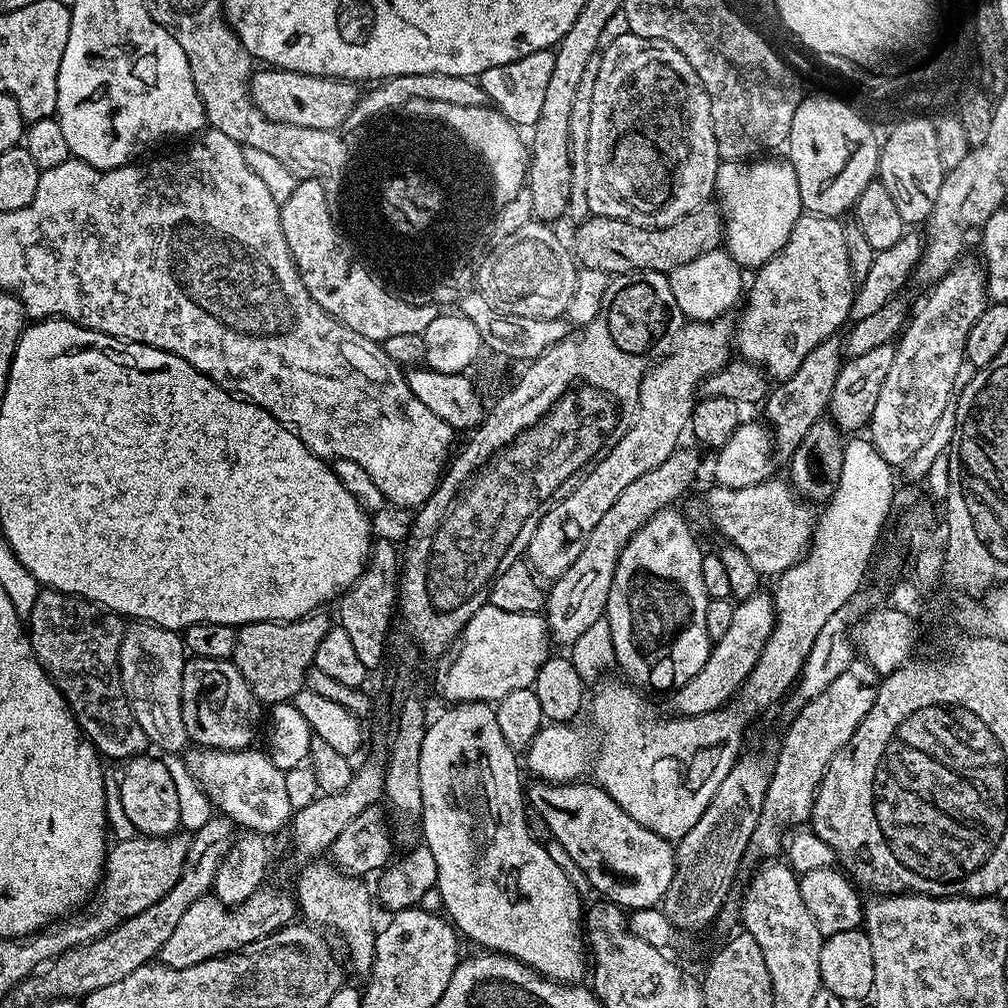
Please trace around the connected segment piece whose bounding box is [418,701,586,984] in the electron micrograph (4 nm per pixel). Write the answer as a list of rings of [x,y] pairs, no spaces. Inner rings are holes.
[[[470,701],[468,703],[453,703],[436,721],[429,723],[424,730],[422,738],[422,758],[418,758],[418,778],[422,782],[422,836],[423,843],[428,846],[430,853],[434,854],[435,865],[437,866],[437,880],[435,891],[444,892],[440,900],[444,903],[443,911],[447,919],[454,925],[457,933],[465,941],[473,940],[476,944],[481,944],[481,949],[492,954],[501,956],[511,956],[514,960],[521,960],[526,968],[533,972],[540,973],[541,976],[548,977],[561,984],[574,984],[583,981],[586,976],[586,964],[584,968],[584,956],[586,960],[586,940],[582,935],[582,896],[576,892],[570,878],[563,872],[561,866],[554,862],[547,853],[545,845],[540,844],[531,836],[527,828],[526,792],[520,788],[520,768],[516,765],[517,753],[512,751],[511,746],[502,738],[502,730],[498,730],[498,718],[496,709],[491,703],[482,701]]]

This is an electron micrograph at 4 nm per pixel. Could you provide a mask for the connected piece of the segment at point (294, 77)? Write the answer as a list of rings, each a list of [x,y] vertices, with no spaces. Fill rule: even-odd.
[[[265,67],[253,71],[248,82],[248,93],[252,95],[254,106],[262,110],[266,118],[290,126],[304,126],[311,129],[337,131],[344,128],[350,110],[362,95],[361,89],[353,81],[335,80],[329,76],[298,74],[284,68]],[[264,71],[264,72],[260,72]]]

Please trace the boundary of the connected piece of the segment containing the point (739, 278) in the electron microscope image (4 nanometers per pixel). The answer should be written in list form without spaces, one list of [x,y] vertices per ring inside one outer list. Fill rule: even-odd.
[[[723,247],[703,252],[694,262],[686,262],[686,266],[678,266],[667,273],[670,290],[674,294],[674,302],[678,302],[678,310],[682,310],[685,321],[719,320],[729,315],[728,311],[739,305],[742,293],[746,288],[746,276],[732,255]]]

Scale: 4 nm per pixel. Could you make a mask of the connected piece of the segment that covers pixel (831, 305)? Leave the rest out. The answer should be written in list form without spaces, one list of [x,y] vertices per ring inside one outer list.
[[[802,214],[794,222],[794,230],[790,230],[786,246],[770,262],[755,269],[753,276],[756,277],[751,277],[740,324],[738,320],[734,328],[734,348],[749,363],[761,365],[773,381],[781,382],[795,374],[802,360],[819,343],[837,335],[851,314],[854,279],[846,252],[844,224],[835,216]]]

